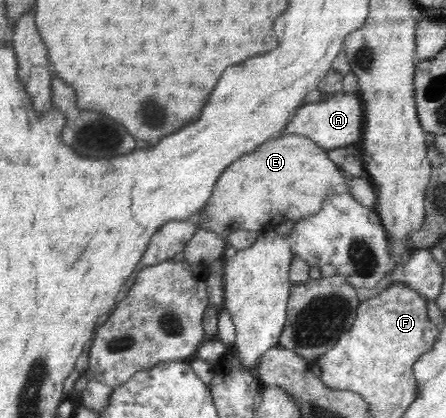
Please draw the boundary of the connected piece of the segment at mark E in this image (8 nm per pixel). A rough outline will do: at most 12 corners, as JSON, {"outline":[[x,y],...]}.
{"outline":[[284,134],[222,172],[197,225],[273,230],[351,193],[311,138]]}

